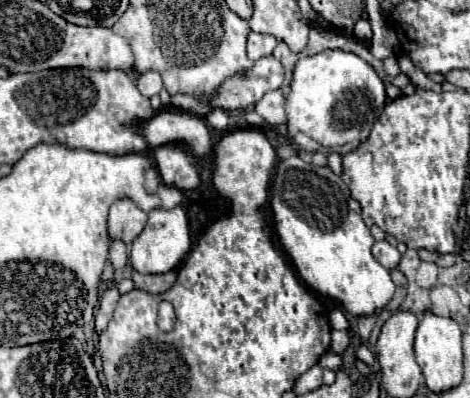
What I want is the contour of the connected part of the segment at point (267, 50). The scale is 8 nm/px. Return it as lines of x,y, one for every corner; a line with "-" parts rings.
250,33
248,35
248,57
252,61
258,61
262,57
272,55
276,47
276,39
272,35
260,35
260,33

